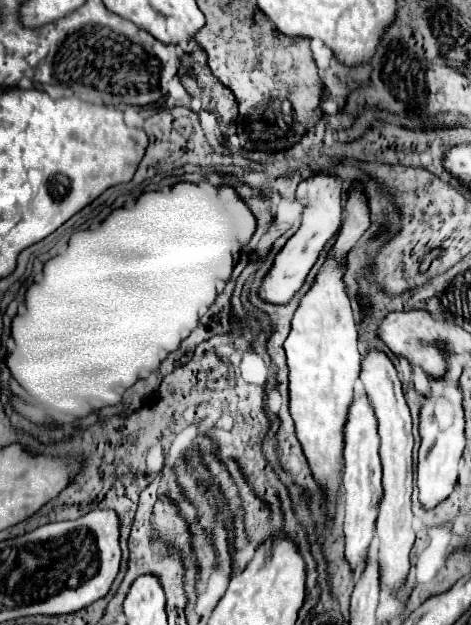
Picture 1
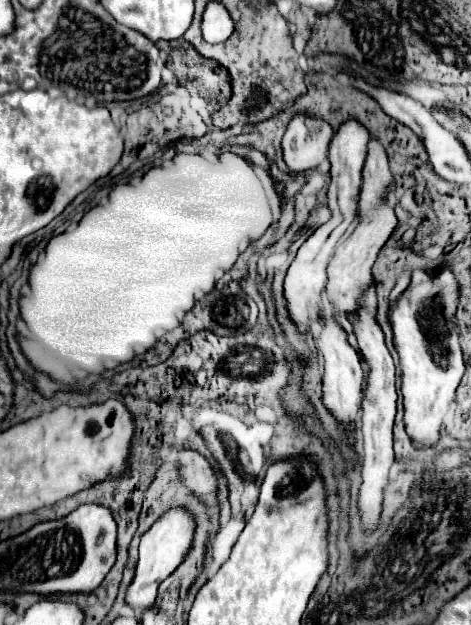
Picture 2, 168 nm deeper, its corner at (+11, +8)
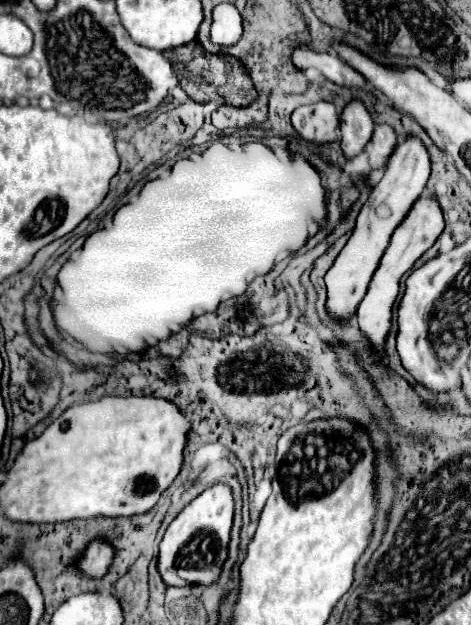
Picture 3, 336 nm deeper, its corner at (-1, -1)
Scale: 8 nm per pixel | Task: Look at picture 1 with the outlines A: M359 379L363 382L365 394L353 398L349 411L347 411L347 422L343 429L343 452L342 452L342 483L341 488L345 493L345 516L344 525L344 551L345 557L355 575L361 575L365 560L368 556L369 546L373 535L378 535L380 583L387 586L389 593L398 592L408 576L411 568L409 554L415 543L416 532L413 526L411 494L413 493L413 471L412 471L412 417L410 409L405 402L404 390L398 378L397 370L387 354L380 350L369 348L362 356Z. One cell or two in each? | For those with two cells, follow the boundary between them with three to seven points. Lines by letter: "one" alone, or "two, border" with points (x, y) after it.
A: two, border (366, 393), (377, 423), (381, 486), (383, 491), (377, 507), (375, 532)

